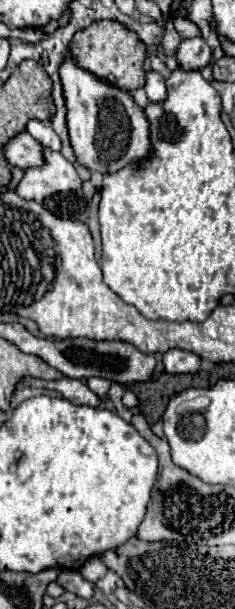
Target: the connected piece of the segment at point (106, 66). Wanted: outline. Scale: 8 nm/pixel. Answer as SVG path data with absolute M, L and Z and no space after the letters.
M98 20L98 22L92 22L88 28L78 30L72 40L74 40L70 44L72 56L78 60L78 64L84 70L92 72L100 80L112 82L114 86L124 90L136 90L146 84L144 60L146 60L148 48L138 38L138 34L128 30L124 24L116 20Z

